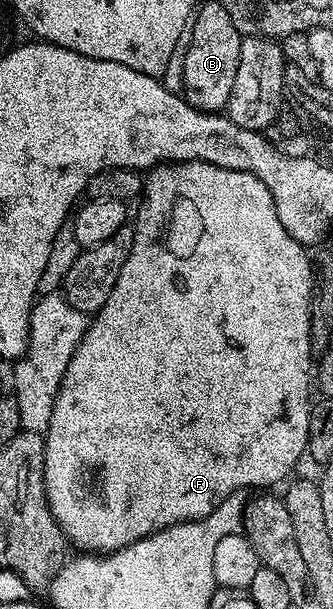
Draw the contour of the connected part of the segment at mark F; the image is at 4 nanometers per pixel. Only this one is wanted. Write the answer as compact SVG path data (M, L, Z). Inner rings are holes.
M180 160L178 162L164 162L156 164L146 173L143 182L143 195L138 201L139 213L134 213L133 250L121 266L121 274L117 274L117 286L113 286L113 294L105 298L105 306L101 306L99 312L94 313L93 319L87 325L87 333L81 338L73 358L69 362L69 370L65 370L65 378L61 378L61 386L57 398L53 402L53 418L49 418L49 426L43 436L43 485L45 486L45 498L53 518L61 526L61 530L67 535L72 545L79 547L83 554L110 554L137 542L141 538L151 536L155 532L165 530L174 524L184 524L190 520L200 520L209 515L225 498L229 498L235 492L243 492L247 488L259 488L255 490L267 490L270 484L278 480L286 481L291 471L299 464L299 459L304 459L307 451L307 435L309 434L309 414L313 403L313 357L309 346L309 318L311 317L311 294L313 291L313 260L308 249L298 244L281 226L281 218L277 218L277 206L273 206L273 194L269 194L269 186L261 182L248 172L241 170L225 170L221 166L207 164L204 160Z

